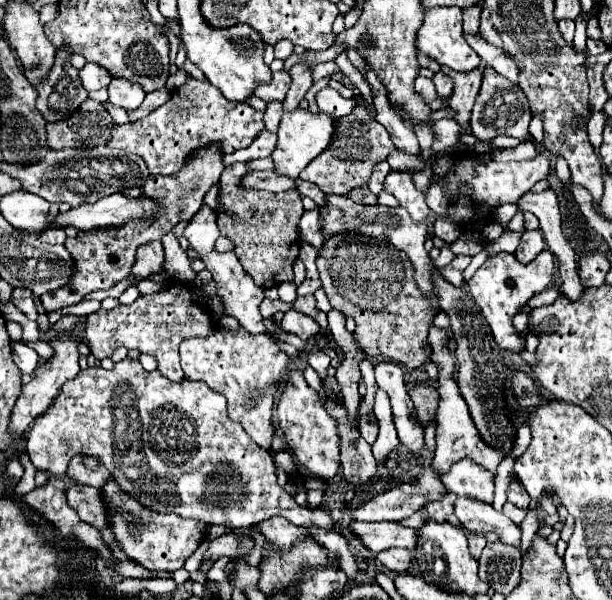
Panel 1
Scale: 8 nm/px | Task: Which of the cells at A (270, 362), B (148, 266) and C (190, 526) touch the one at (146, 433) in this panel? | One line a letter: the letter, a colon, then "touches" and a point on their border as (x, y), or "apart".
A: touches (228, 413)
B: apart
C: touches (152, 508)

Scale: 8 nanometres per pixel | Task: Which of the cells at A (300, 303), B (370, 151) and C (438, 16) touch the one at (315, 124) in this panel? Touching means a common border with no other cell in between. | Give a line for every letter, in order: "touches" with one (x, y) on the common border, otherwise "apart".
A: apart
B: touches (323, 150)
C: apart

